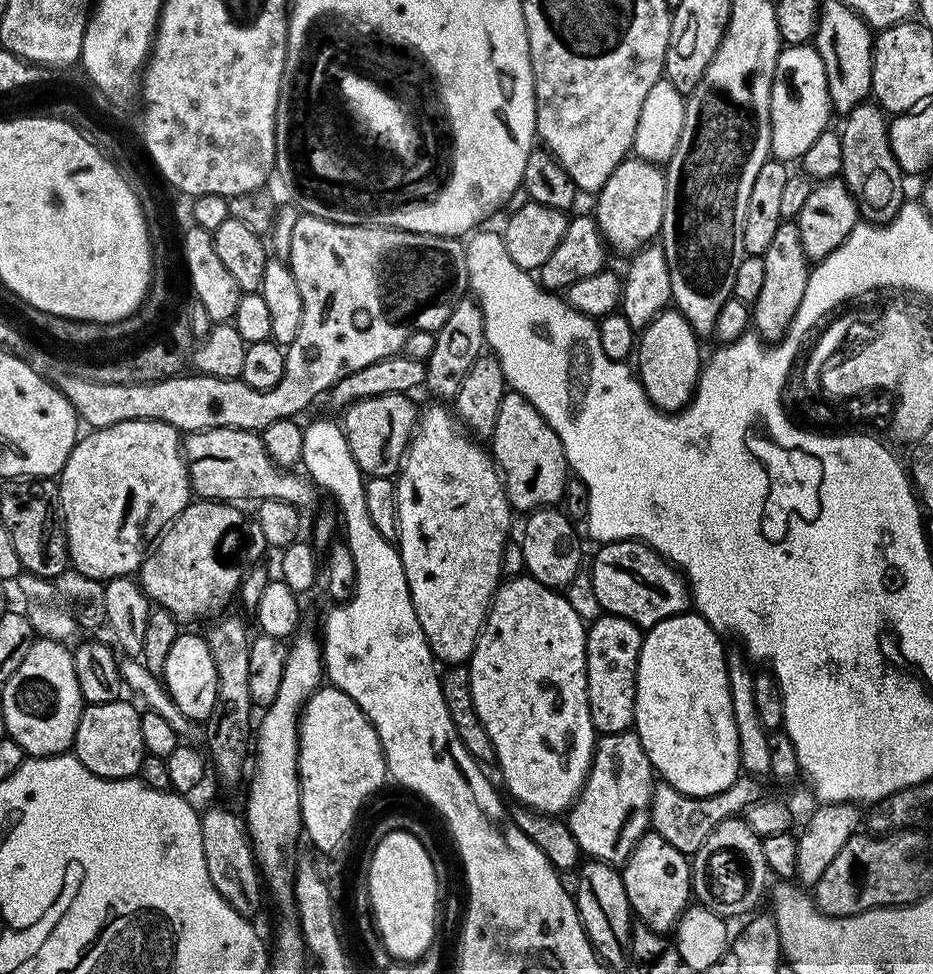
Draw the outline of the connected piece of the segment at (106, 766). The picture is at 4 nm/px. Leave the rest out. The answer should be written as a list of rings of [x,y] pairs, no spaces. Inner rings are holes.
[[[121,698],[105,704],[89,704],[80,714],[74,754],[95,776],[103,780],[127,780],[140,771],[145,758],[140,725],[141,709]]]

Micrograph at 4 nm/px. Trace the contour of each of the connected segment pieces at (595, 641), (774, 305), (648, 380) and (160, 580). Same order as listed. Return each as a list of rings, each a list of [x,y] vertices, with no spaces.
[[[601,614],[586,628],[586,698],[590,706],[590,722],[600,736],[629,731],[636,722],[636,679],[638,658],[642,650],[644,632],[640,625],[621,616]]]
[[[782,222],[770,246],[766,246],[763,254],[766,266],[765,280],[758,298],[750,306],[750,324],[757,336],[765,342],[784,339],[790,322],[794,322],[794,314],[798,306],[802,306],[802,294],[806,294],[810,261],[802,250],[802,238],[798,234],[795,223]]]
[[[675,310],[660,312],[654,322],[647,324],[639,333],[638,347],[634,352],[635,367],[648,400],[660,411],[679,412],[692,401],[702,367],[699,343],[701,341],[690,322],[686,322],[684,315]]]
[[[196,498],[189,502],[176,519],[160,533],[156,549],[145,555],[140,564],[138,583],[157,608],[170,610],[178,622],[213,617],[218,608],[237,593],[241,573],[227,568],[216,557],[220,539],[240,520],[235,503]]]

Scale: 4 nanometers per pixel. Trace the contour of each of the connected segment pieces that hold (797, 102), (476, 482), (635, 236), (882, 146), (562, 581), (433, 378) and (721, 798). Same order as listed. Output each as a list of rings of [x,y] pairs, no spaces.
[[[811,43],[789,44],[781,47],[770,90],[771,155],[785,162],[799,161],[811,144],[829,127],[828,112],[833,111],[828,99],[826,66],[822,54]]]
[[[432,402],[428,409],[421,411],[418,416],[418,427],[413,435],[411,444],[408,445],[400,466],[400,471],[395,477],[396,485],[396,513],[400,523],[400,535],[398,537],[398,551],[400,561],[406,574],[406,582],[410,590],[412,605],[416,611],[418,622],[422,626],[422,634],[428,640],[432,655],[437,661],[448,666],[460,666],[471,661],[472,651],[476,648],[476,640],[480,636],[480,630],[484,627],[484,620],[488,617],[488,610],[492,603],[492,597],[496,595],[496,589],[501,583],[501,568],[503,566],[504,545],[510,540],[508,531],[512,528],[512,516],[514,509],[508,503],[508,494],[504,490],[503,479],[490,455],[489,449],[483,443],[477,442],[471,435],[466,434],[459,419],[451,411],[448,412],[443,403]]]
[[[625,158],[622,163],[606,178],[606,182],[595,193],[596,212],[594,219],[600,227],[600,233],[604,236],[604,243],[609,249],[616,252],[631,254],[643,248],[645,244],[651,244],[659,237],[662,226],[662,214],[666,210],[666,172],[661,165],[651,164],[639,158]]]
[[[865,102],[854,106],[843,117],[844,125],[838,128],[842,142],[842,170],[840,176],[850,194],[856,200],[859,215],[874,224],[887,224],[898,214],[906,202],[904,196],[905,173],[901,172],[890,150],[888,138],[889,117],[875,102]]]
[[[556,506],[533,508],[527,513],[525,520],[528,521],[524,524],[524,533],[518,536],[524,559],[524,572],[538,582],[542,582],[542,586],[547,588],[567,589],[582,570],[577,525],[570,519],[567,512]]]
[[[472,298],[460,299],[454,306],[450,318],[446,318],[446,322],[442,322],[442,326],[436,329],[435,334],[434,350],[424,366],[424,384],[426,388],[429,388],[436,395],[433,397],[437,401],[452,402],[455,401],[458,390],[462,386],[462,378],[466,378],[470,366],[474,366],[474,362],[486,348],[484,342],[484,315],[482,314],[479,303]]]
[[[664,781],[654,786],[649,825],[651,829],[680,853],[691,856],[710,836],[719,822],[735,817],[755,801],[755,794],[745,790],[741,783],[731,784],[726,790],[712,796],[686,796]]]

